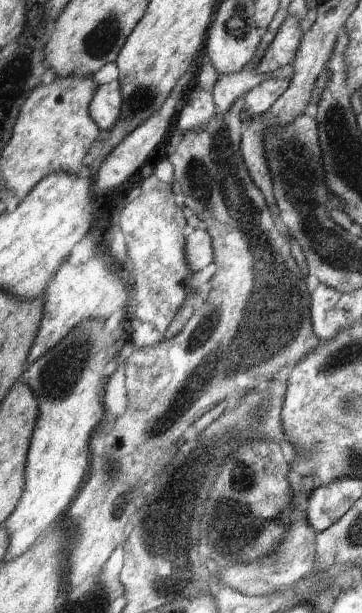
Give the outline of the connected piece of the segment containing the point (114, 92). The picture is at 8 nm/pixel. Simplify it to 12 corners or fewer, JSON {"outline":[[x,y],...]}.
{"outline":[[120,83],[98,86],[89,115],[101,131],[120,116]]}

